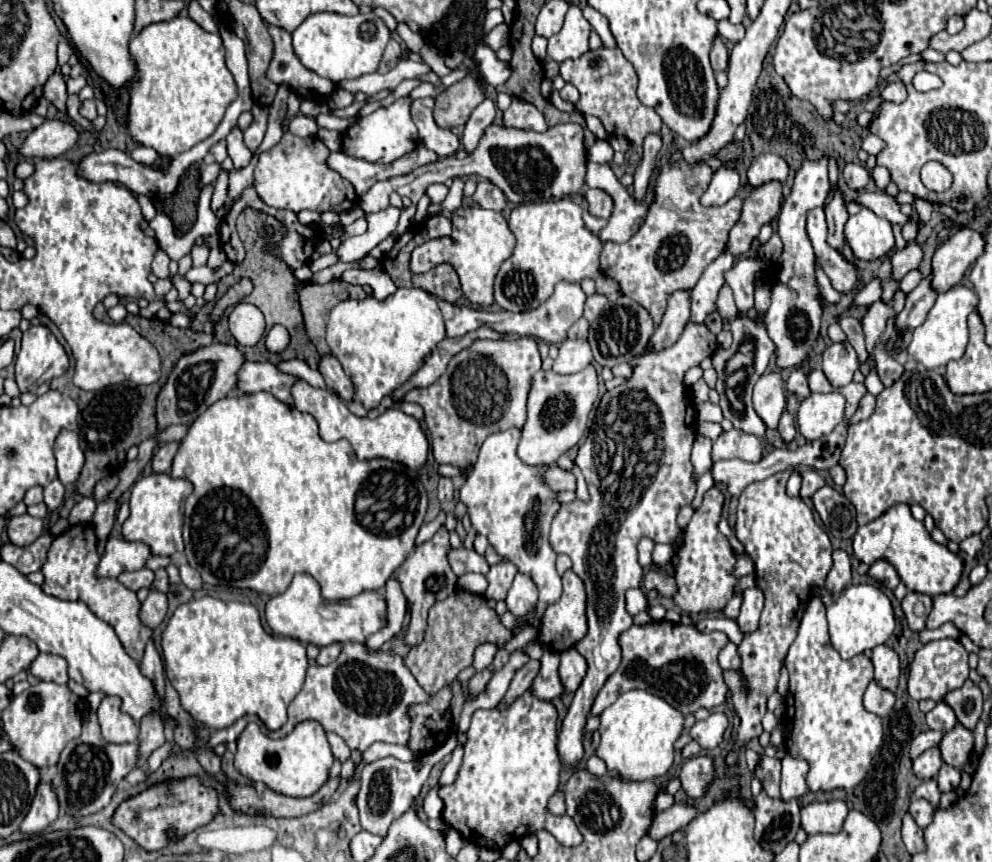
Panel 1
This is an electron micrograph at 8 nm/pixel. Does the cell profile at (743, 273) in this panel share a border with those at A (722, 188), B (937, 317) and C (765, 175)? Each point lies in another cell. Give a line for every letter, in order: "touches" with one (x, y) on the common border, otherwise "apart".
A: apart
B: apart
C: apart

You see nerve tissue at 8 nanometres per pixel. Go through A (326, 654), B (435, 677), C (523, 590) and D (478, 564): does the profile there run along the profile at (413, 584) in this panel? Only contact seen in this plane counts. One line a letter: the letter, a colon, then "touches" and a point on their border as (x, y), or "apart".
A: apart
B: touches (428, 612)
C: apart
D: touches (449, 563)

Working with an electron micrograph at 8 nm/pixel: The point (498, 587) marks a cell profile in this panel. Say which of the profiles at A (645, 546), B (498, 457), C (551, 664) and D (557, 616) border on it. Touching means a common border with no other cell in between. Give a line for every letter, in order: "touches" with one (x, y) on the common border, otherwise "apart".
A: apart
B: touches (513, 564)
C: apart
D: apart

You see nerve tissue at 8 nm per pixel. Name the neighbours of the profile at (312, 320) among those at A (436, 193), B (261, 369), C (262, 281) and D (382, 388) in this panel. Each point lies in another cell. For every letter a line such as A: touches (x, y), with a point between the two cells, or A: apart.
A: apart
B: apart
C: touches (304, 324)
D: touches (328, 318)

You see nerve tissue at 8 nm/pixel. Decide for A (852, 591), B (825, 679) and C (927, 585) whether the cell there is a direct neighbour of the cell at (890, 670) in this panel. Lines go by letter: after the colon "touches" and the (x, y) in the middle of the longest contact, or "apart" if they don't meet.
A: touches (877, 645)
B: touches (873, 669)
C: apart

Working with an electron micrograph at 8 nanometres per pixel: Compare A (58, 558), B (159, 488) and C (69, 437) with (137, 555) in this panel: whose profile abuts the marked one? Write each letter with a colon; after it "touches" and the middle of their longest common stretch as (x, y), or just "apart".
A: touches (104, 576)
B: touches (138, 541)
C: apart

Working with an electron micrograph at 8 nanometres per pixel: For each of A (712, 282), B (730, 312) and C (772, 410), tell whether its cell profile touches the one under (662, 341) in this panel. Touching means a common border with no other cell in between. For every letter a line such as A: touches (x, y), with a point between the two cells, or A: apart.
A: touches (689, 307)
B: apart
C: apart

